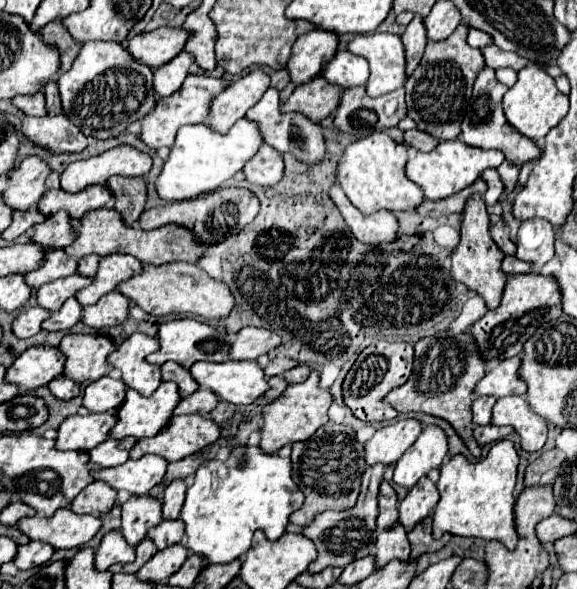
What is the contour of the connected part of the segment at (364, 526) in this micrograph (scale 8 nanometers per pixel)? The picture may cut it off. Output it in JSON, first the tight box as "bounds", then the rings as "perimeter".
{"bounds":[302,465,382,573],"perimeter":[[[370,465],[362,475],[362,491],[358,503],[346,511],[326,511],[320,513],[302,533],[314,541],[318,549],[318,559],[310,565],[308,571],[318,573],[324,567],[344,567],[360,557],[374,555],[374,541],[376,541],[376,517],[378,517],[378,487],[382,481],[382,465]]]}

